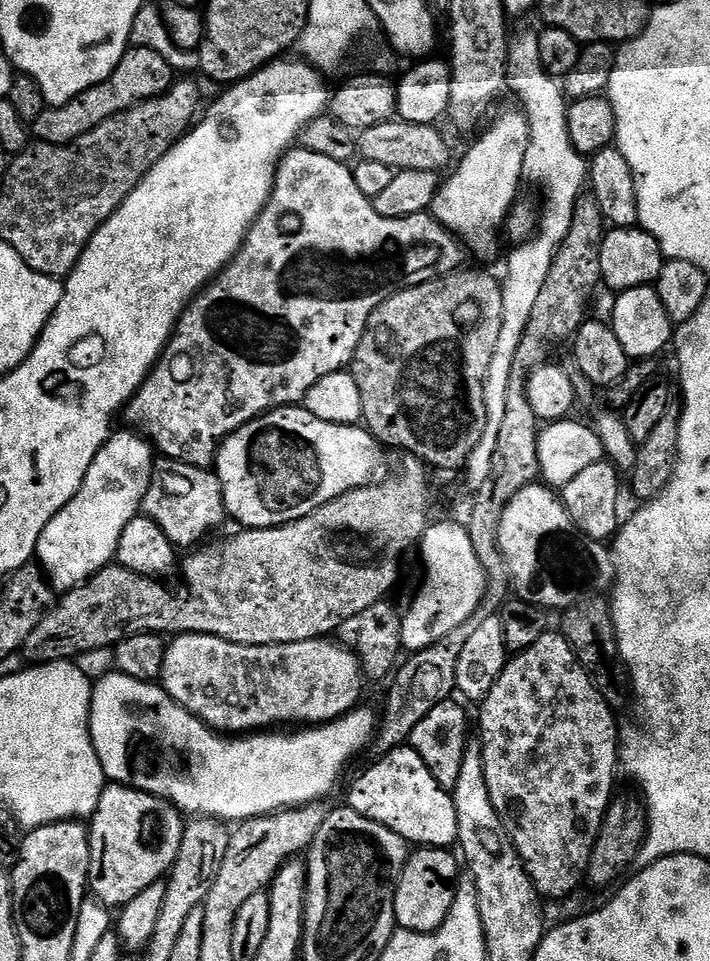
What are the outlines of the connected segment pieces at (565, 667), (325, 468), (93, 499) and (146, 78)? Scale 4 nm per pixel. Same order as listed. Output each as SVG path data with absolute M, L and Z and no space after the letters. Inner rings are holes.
M548 630L538 638L538 642L534 642L534 646L530 646L524 652L515 653L509 659L498 682L494 682L490 694L479 705L479 708L480 737L478 737L478 743L482 750L482 766L486 778L486 790L490 790L490 802L494 802L494 810L498 810L498 814L506 826L506 834L511 838L526 874L536 883L537 892L541 897L548 899L549 896L553 902L559 902L585 883L594 842L602 830L602 822L604 815L608 812L608 806L614 799L612 787L616 784L616 772L618 776L618 724L616 728L616 716L612 713L615 712L613 705L609 704L602 694L598 694L594 682L590 682L588 672L578 662L574 650L568 645L566 638L561 636L559 631Z
M303 406L274 408L246 422L234 434L225 436L216 451L214 471L222 486L224 511L245 529L273 528L306 518L314 510L326 506L334 498L377 479L376 471L384 464L384 452L379 440L363 426L322 422Z
M132 430L127 431L117 431L108 437L107 442L98 450L78 494L74 494L68 505L58 510L54 518L50 518L46 530L42 530L42 538L36 547L38 563L53 589L61 593L70 592L82 584L87 584L97 572L117 559L122 530L126 530L128 523L141 511L141 500L153 474L154 448L143 435Z
M129 47L110 78L98 82L98 86L90 86L90 90L82 90L82 94L70 102L45 107L44 113L30 125L31 135L42 144L69 144L82 138L82 134L94 130L94 126L106 122L106 118L125 112L144 100L161 96L173 82L174 70L166 58L162 58L162 54L154 54L154 50L145 48Z

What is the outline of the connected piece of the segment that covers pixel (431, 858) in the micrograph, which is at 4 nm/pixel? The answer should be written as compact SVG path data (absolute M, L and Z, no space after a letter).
M417 847L396 882L396 922L406 932L435 932L446 922L454 906L462 864L446 848Z

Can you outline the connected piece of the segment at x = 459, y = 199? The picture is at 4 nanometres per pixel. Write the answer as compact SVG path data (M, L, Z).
M516 106L506 109L473 142L472 149L461 158L460 165L458 160L456 173L441 183L430 209L431 215L461 241L469 245L472 243L476 248L494 247L496 231L505 227L512 205L521 195L520 184L524 180L526 146L529 142L528 115Z

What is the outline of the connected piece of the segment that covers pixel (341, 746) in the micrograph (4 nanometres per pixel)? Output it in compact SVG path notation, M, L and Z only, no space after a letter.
M113 671L102 679L95 681L92 690L92 717L90 718L89 730L92 731L92 745L100 759L100 765L105 777L113 784L124 784L127 788L136 788L139 792L149 792L158 798L168 800L176 807L181 814L187 814L192 818L211 818L225 822L243 822L252 820L255 816L270 816L278 812L283 812L285 808L301 808L304 804L313 804L321 801L328 795L340 780L340 775L344 772L344 767L363 750L369 747L378 731L377 713L372 713L365 706L357 706L344 716L339 716L337 720L332 720L329 724L319 726L304 726L299 730L260 730L255 734L244 734L239 738L229 738L224 734L217 734L207 724L202 723L196 716L191 716L181 704L177 704L159 683L147 684L141 680L135 680L129 676L123 676L121 672Z

